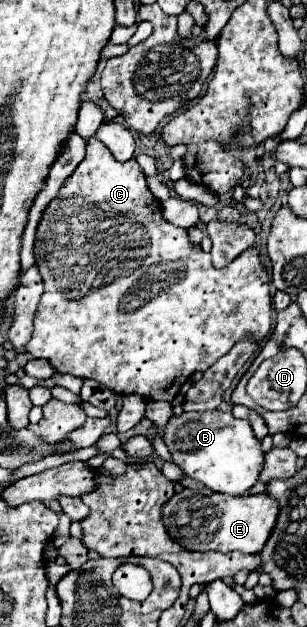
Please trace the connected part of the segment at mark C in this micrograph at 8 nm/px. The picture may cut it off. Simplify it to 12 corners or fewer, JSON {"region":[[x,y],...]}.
{"region":[[135,158],[53,198],[27,358],[173,400],[272,297],[217,270]]}

